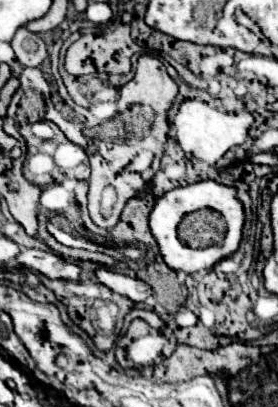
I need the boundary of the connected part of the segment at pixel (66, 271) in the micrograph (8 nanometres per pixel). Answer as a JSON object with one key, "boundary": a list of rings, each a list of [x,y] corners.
{"boundary":[[[24,248],[16,262],[24,268],[36,270],[44,274],[46,278],[60,278],[60,280],[80,280],[80,268],[76,264],[66,262],[62,256],[56,256],[52,252],[36,250],[36,248]]]}

